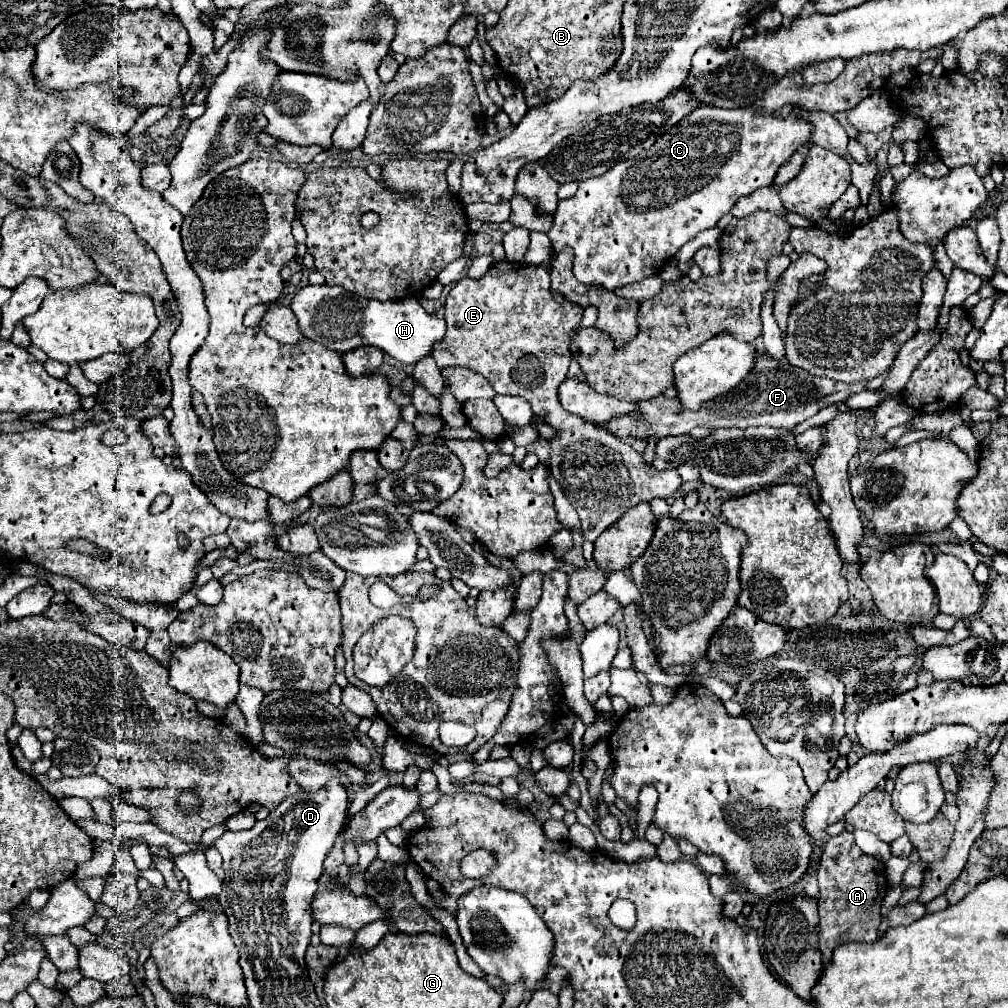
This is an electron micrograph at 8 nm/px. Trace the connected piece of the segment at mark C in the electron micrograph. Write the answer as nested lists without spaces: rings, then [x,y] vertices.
[[[701,106],[657,138],[649,150],[615,164],[599,178],[581,180],[575,196],[559,200],[553,214],[555,224],[549,230],[553,250],[571,246],[576,278],[584,284],[603,286],[605,290],[613,292],[617,288],[641,282],[657,274],[665,262],[669,262],[669,258],[673,258],[681,246],[695,238],[701,230],[715,228],[739,198],[753,194],[761,186],[771,186],[779,166],[793,152],[797,152],[799,146],[809,144],[809,134],[811,126],[797,116],[797,110],[791,112],[789,118],[779,118],[751,114],[747,108],[727,110],[717,106]]]

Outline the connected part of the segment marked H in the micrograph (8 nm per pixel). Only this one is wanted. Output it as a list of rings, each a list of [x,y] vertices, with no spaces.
[[[305,286],[291,302],[291,310],[299,320],[303,334],[315,342],[331,346],[331,350],[345,354],[359,346],[375,346],[401,364],[417,364],[425,356],[431,356],[435,344],[445,338],[445,320],[431,316],[423,310],[417,298],[379,302],[347,294],[341,286]]]

